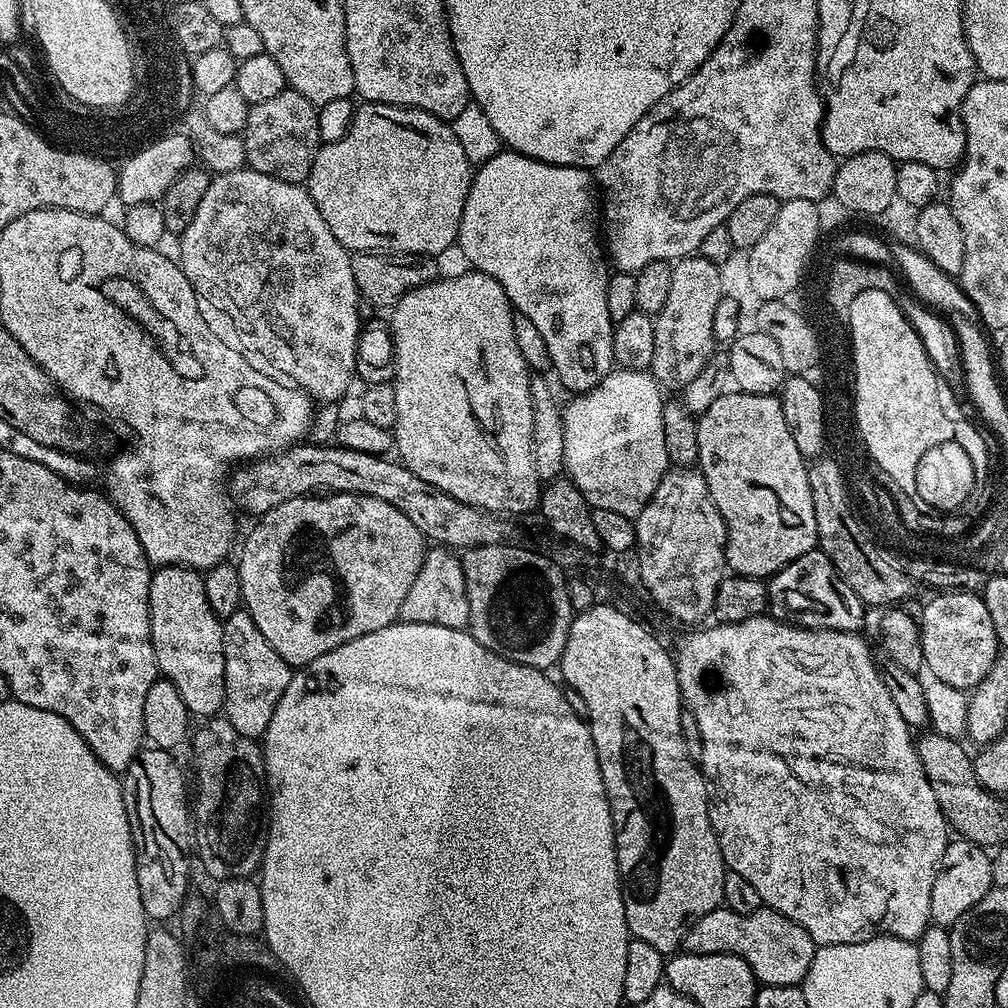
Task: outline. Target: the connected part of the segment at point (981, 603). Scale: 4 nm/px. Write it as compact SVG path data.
M972 590L941 591L925 606L924 613L919 613L918 619L924 664L933 672L931 675L950 686L975 689L998 655L994 622L990 622L983 595Z

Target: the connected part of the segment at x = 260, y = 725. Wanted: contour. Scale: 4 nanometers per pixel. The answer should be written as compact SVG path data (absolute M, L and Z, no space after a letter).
M246 610L223 617L222 650L224 651L224 707L223 715L238 730L238 734L253 738L263 737L266 726L278 706L278 698L290 686L294 671L292 665L285 662L262 638L262 630L254 626L254 618Z

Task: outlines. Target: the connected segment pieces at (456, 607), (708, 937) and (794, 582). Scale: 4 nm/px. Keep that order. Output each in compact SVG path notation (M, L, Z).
M443 546L429 547L406 598L402 598L399 619L405 624L433 624L464 630L468 628L469 618L470 602L461 557Z
M723 906L710 914L698 918L692 929L684 936L682 948L694 954L734 954L748 963L761 985L774 986L799 985L814 962L818 945L812 941L810 934L790 918L767 906L761 906L754 914L734 914Z
M813 550L790 561L767 581L767 586L767 611L774 620L783 620L784 623L794 624L797 628L829 628L831 632L861 631L860 627L864 624L864 611L866 611L861 593L838 574L838 570L832 565L825 552Z

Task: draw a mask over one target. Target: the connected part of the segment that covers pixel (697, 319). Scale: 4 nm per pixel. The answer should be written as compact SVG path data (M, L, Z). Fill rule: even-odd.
M699 254L685 256L672 264L666 306L662 306L662 310L654 316L654 358L650 369L653 376L691 378L708 365L708 359L714 354L715 348L712 347L718 344L712 333L714 309L726 292L720 272L717 264Z

